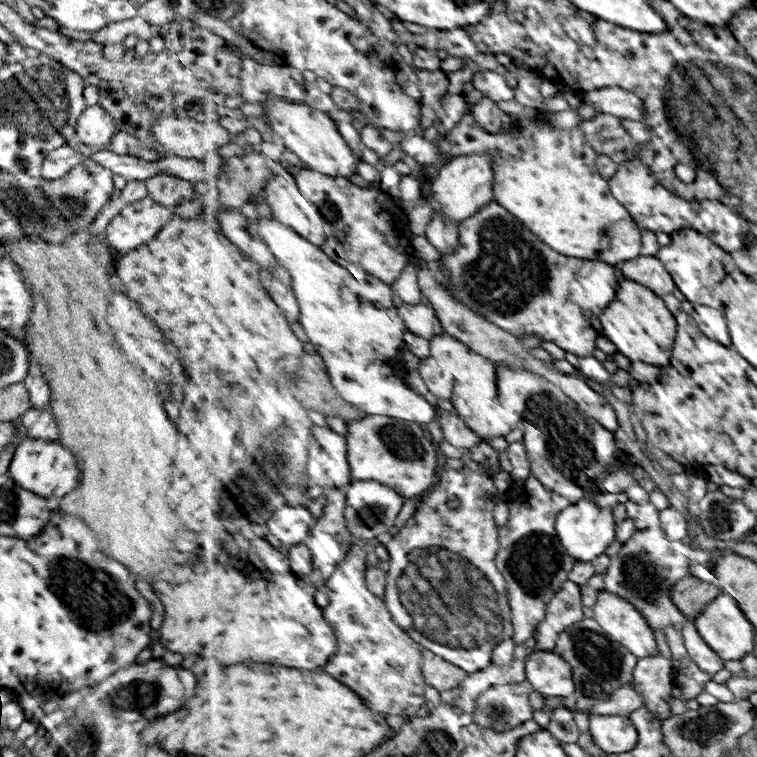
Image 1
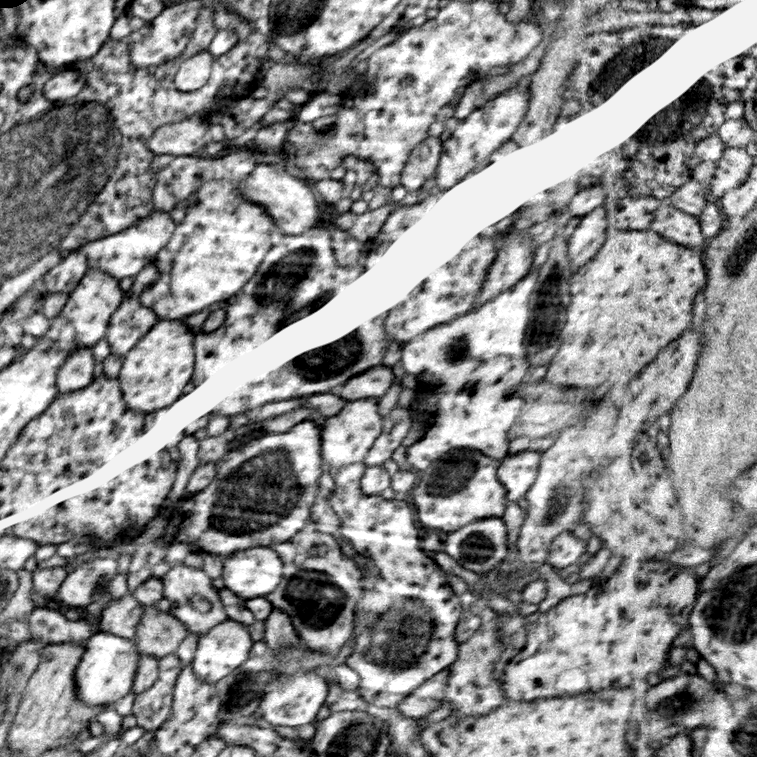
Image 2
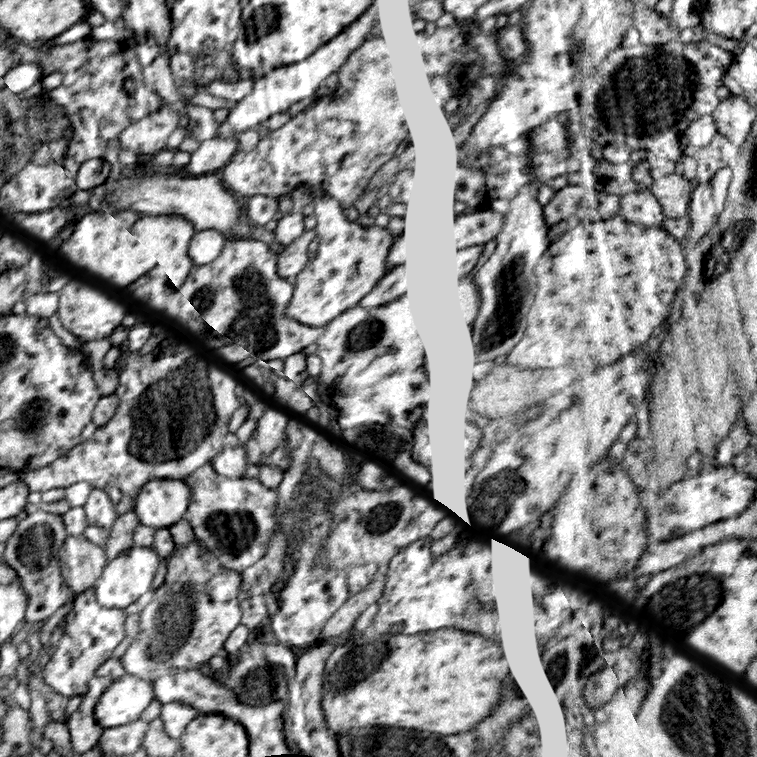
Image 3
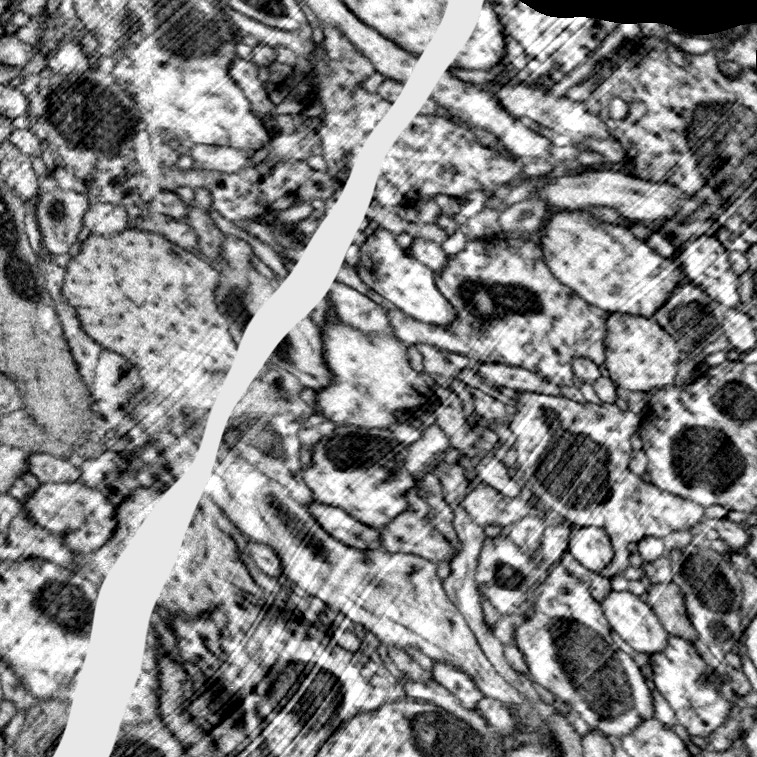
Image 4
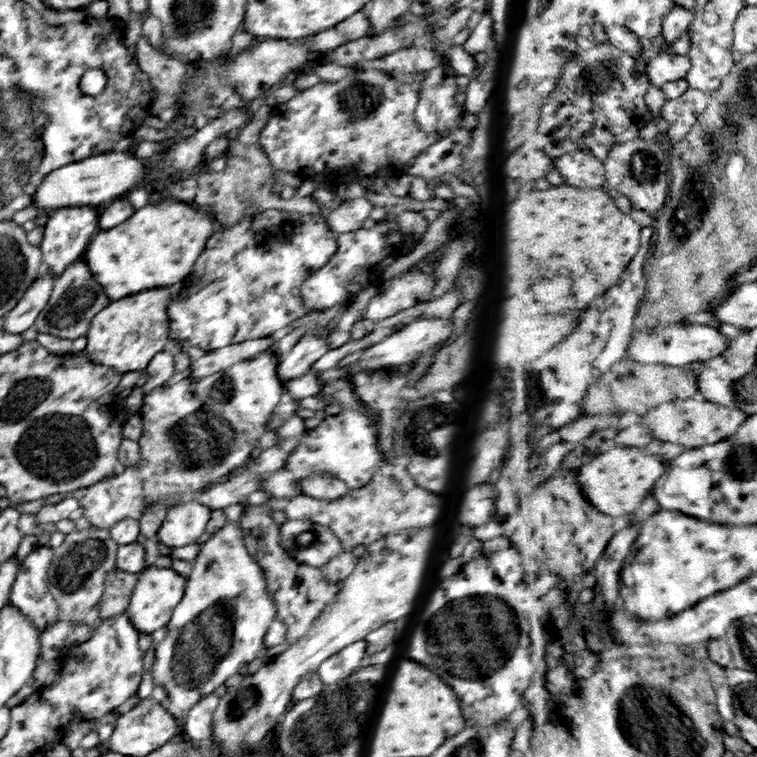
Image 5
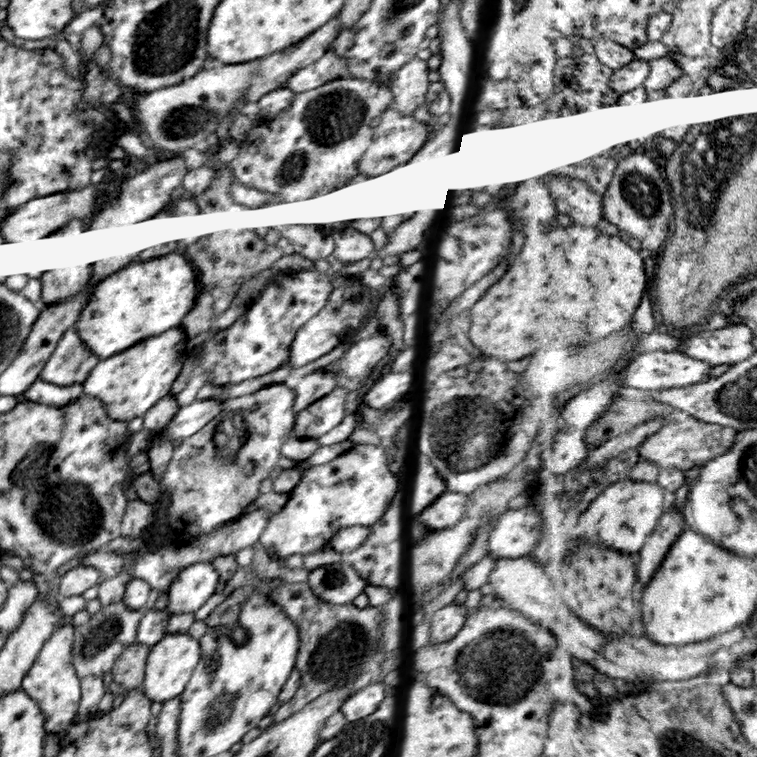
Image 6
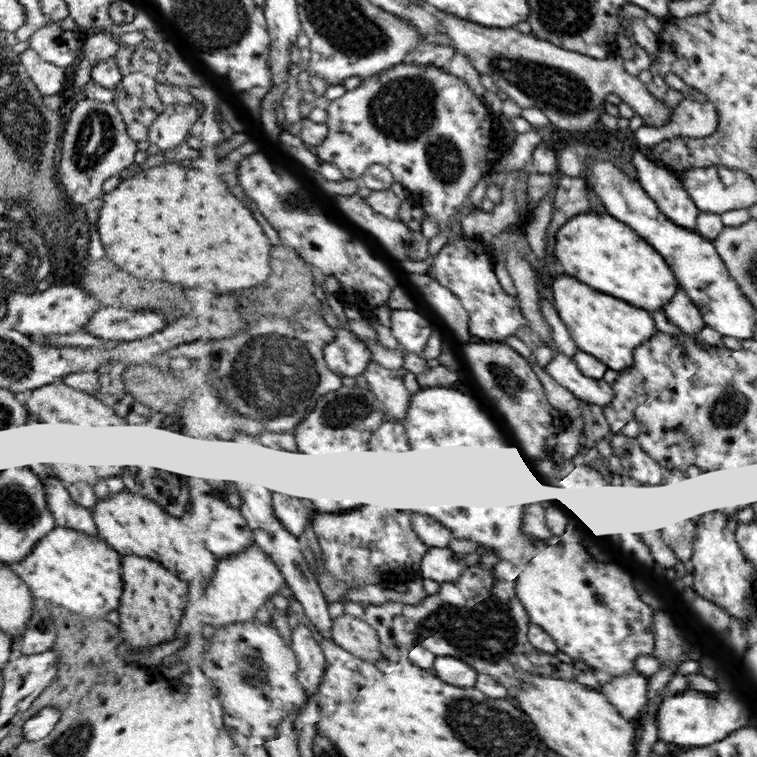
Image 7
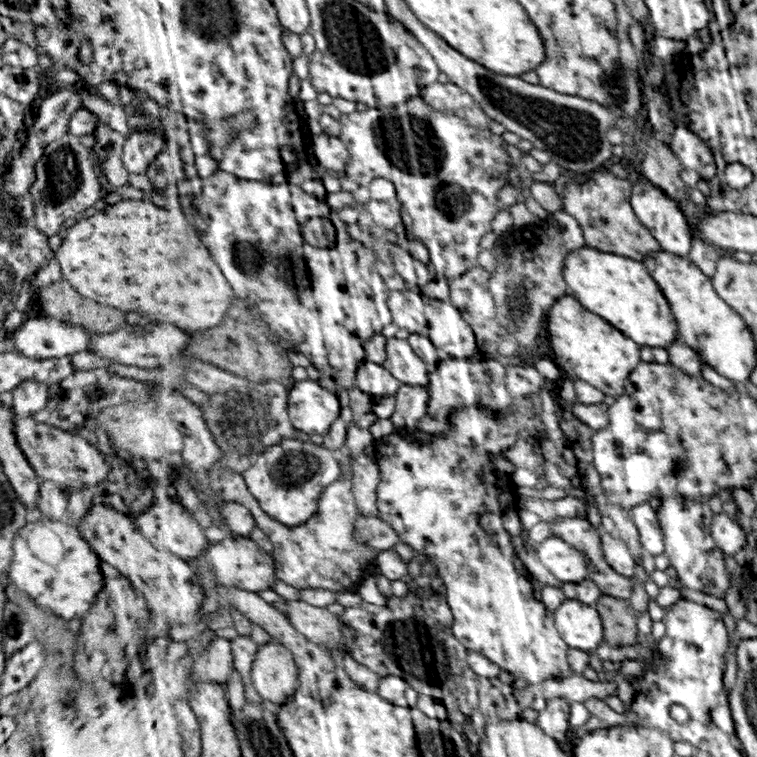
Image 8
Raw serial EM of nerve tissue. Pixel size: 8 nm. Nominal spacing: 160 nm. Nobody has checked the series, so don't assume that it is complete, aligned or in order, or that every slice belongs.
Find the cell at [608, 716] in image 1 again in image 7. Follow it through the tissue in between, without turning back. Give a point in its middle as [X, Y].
[690, 718]

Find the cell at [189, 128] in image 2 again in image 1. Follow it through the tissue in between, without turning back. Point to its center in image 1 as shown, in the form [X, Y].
[618, 101]

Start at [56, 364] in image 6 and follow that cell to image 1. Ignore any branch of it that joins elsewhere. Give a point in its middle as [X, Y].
[651, 271]

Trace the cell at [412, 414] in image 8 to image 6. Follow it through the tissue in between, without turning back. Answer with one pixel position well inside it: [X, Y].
[313, 423]

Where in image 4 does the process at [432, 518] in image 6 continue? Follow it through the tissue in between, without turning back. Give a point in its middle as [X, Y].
[339, 523]

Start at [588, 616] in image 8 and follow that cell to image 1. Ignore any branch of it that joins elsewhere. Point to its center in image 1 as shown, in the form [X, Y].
[628, 626]

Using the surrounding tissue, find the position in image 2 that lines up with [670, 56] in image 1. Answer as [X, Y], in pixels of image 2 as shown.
[103, 104]

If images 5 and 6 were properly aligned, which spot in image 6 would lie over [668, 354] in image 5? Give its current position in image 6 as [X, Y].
[678, 383]

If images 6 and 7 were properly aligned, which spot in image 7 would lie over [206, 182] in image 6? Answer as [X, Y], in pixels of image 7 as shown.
[526, 151]

